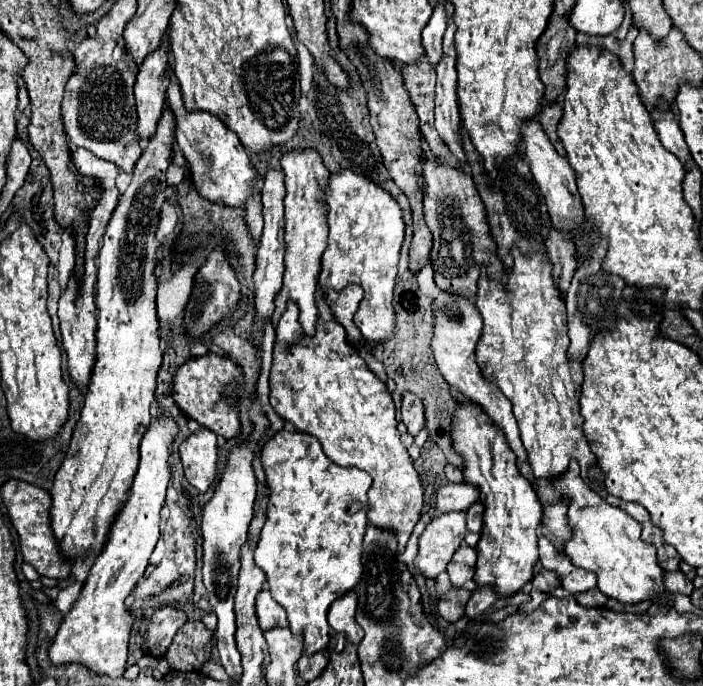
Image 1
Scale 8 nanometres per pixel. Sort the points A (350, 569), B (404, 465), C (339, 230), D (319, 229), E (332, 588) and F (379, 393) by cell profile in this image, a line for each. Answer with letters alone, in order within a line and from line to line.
A E
B F
C
D

